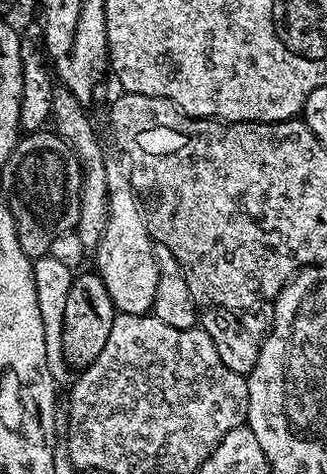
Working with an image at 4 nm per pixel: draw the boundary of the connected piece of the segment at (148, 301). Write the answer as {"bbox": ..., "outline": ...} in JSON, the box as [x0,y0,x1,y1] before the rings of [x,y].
{"bbox":[95,161,159,315],"outline":[[[110,161],[107,165],[107,230],[95,251],[95,270],[100,274],[107,296],[111,296],[117,311],[148,315],[153,309],[159,280],[159,268],[153,255],[154,241],[149,237],[140,197],[131,184],[126,167],[118,162]]]}

